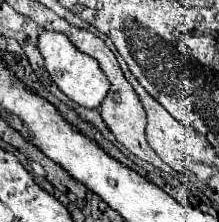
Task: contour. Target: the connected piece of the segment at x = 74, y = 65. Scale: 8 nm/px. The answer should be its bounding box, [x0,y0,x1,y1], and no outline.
[38,31,110,109]

